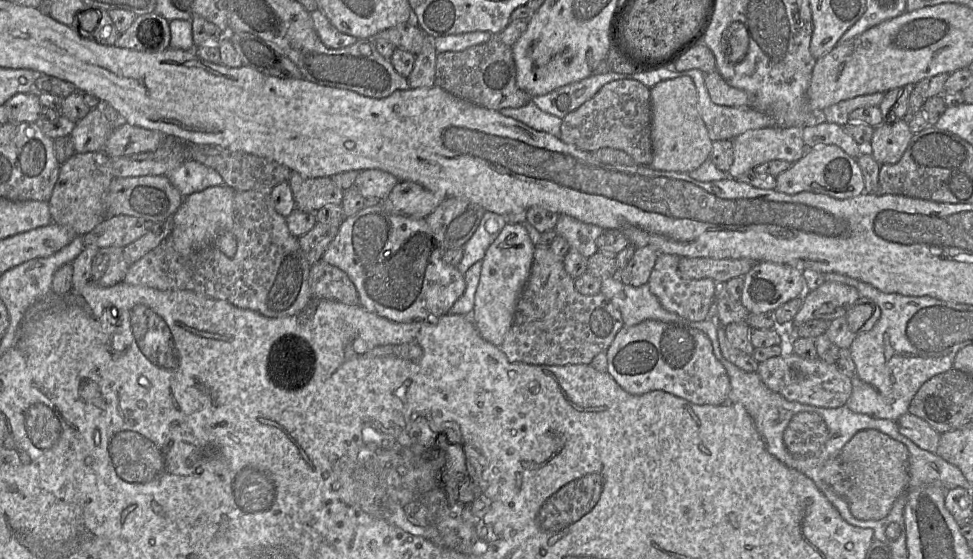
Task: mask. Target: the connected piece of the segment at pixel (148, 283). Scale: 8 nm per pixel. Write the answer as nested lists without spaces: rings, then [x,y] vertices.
[[[235,192],[234,235],[237,250],[233,257],[227,257],[216,247],[180,253],[165,240],[131,264],[123,282],[161,291],[190,290],[269,318],[294,315],[313,300],[309,282],[311,264],[298,238],[289,231],[286,217],[275,210],[270,192]]]

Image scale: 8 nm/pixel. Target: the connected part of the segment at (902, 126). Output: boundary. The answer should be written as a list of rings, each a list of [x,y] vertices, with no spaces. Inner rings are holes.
[[[884,122],[874,128],[871,142],[865,150],[881,165],[895,164],[901,159],[912,135],[907,122]]]

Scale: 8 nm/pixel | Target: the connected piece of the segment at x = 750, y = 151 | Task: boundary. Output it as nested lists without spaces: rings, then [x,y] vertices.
[[[766,127],[748,130],[732,139],[733,164],[728,170],[731,178],[737,178],[750,169],[772,160],[783,160],[791,164],[797,162],[806,153],[808,147],[804,144],[800,127],[779,128]]]

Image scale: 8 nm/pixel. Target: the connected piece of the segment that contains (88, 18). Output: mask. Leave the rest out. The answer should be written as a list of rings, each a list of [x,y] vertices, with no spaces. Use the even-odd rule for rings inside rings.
[[[86,5],[82,11],[76,14],[72,26],[80,35],[102,45],[115,45],[120,34],[107,10],[92,9]]]

